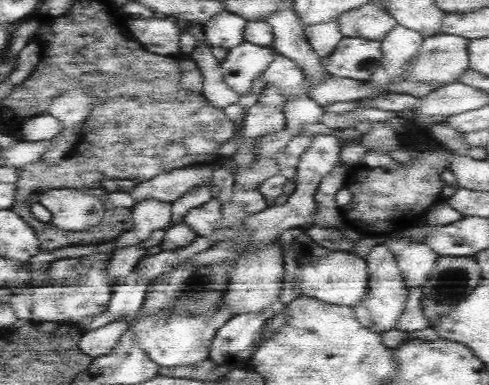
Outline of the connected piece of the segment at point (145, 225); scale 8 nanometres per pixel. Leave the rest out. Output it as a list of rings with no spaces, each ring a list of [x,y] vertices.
[[[148,198],[138,202],[132,208],[134,214],[134,228],[124,232],[120,236],[120,240],[116,240],[114,244],[120,248],[128,248],[128,246],[140,246],[142,242],[146,242],[150,238],[150,234],[154,230],[164,230],[172,224],[172,204],[158,200],[158,198]]]

